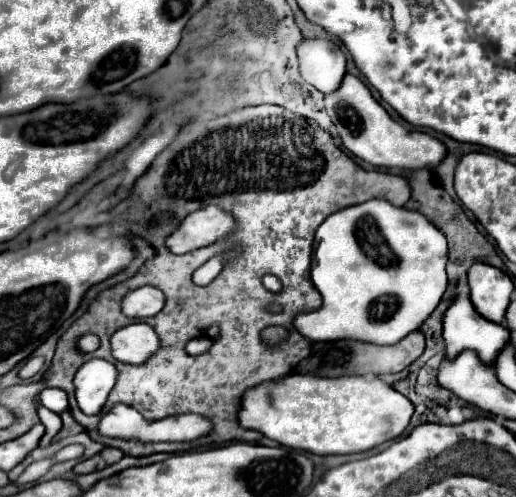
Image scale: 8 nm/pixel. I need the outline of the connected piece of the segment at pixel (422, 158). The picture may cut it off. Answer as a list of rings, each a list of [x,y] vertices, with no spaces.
[[[346,74],[342,86],[324,96],[326,112],[332,118],[342,144],[358,158],[372,166],[382,168],[404,168],[404,170],[422,170],[434,168],[446,158],[446,146],[424,132],[408,132],[404,126],[388,116],[388,112],[374,100],[370,90],[352,74]]]

